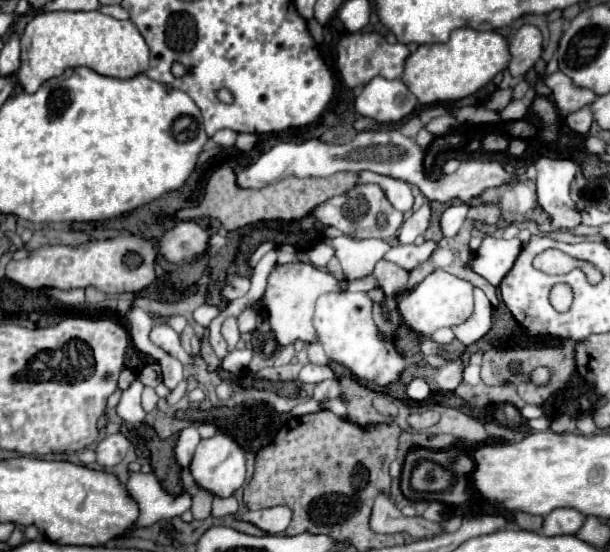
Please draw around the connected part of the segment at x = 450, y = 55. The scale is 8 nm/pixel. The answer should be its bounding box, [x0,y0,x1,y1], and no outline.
[402,27,510,103]

